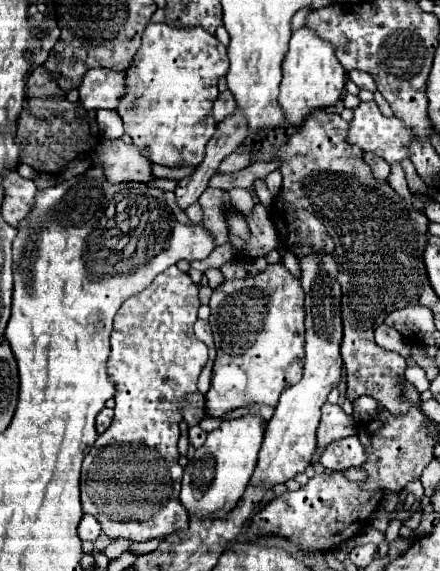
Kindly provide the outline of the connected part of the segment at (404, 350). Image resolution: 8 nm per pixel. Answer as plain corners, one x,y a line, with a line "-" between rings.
380,325
376,329
376,343
382,349
402,355
404,359
408,359
408,355
410,355
410,343
400,333
392,333
392,327
388,327
388,325

